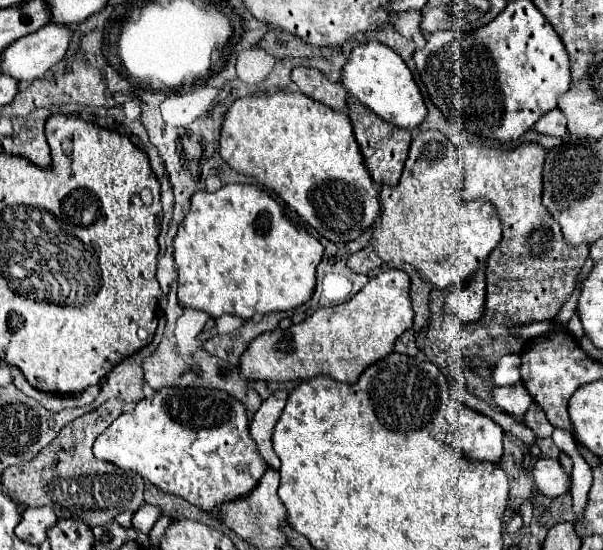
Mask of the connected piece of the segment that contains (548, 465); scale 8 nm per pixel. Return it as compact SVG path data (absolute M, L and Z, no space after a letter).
M538 459L532 467L532 477L536 487L546 497L562 497L572 489L572 477L562 469L556 459Z

